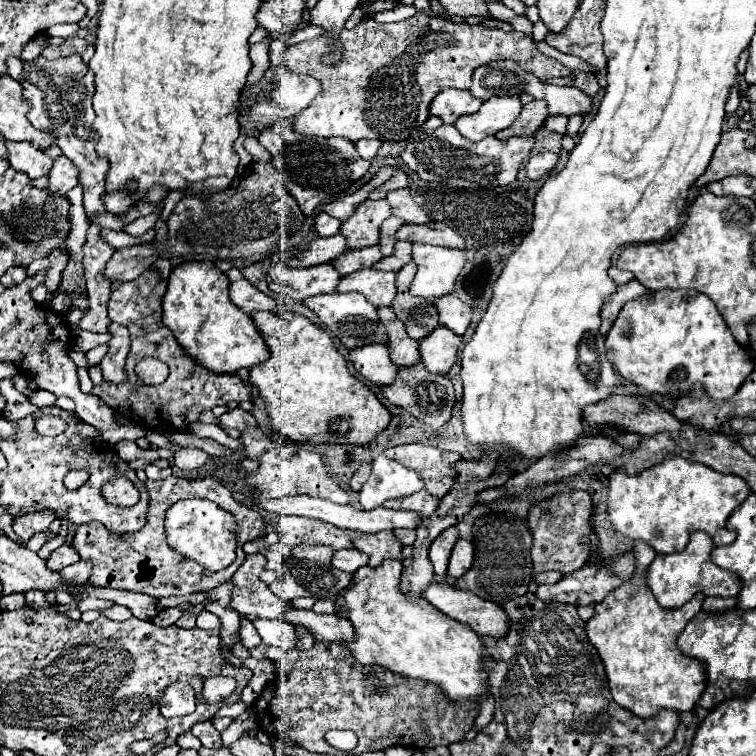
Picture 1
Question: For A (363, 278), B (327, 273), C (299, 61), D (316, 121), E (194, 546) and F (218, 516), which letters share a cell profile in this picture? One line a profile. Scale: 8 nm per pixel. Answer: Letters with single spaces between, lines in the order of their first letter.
A
B
C D
E F

